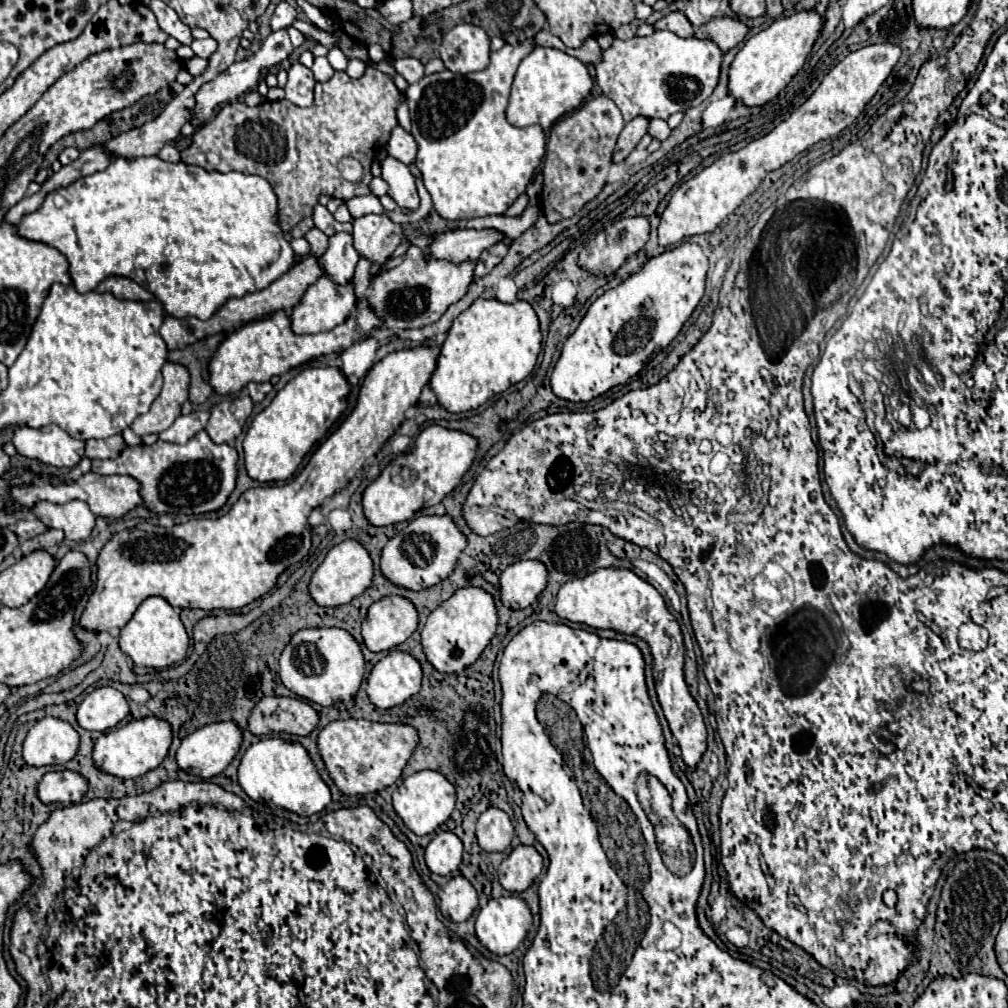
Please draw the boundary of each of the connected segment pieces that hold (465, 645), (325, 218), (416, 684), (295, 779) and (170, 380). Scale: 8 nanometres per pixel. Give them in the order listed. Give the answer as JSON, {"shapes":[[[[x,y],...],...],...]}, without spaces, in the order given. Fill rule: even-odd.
{"shapes":[[[[476,586],[460,588],[428,616],[426,626],[422,628],[422,646],[426,658],[440,672],[460,672],[470,666],[490,644],[492,636],[496,634],[496,626],[498,616],[494,598]]],[[[316,206],[314,208],[314,216],[312,216],[316,228],[320,228],[326,236],[332,236],[336,232],[352,232],[352,222],[338,222],[328,210],[326,206]]],[[[392,650],[372,668],[366,692],[374,706],[392,708],[414,696],[420,690],[420,682],[420,662],[408,652]]],[[[262,738],[252,744],[240,760],[238,782],[252,800],[272,802],[300,816],[318,814],[332,800],[330,788],[320,778],[308,750],[300,742],[286,742],[282,738]]],[[[166,362],[162,366],[162,376],[164,376],[162,392],[152,402],[150,410],[138,416],[130,426],[132,432],[138,436],[158,434],[166,430],[180,416],[180,406],[188,400],[190,374],[182,364]]]]}

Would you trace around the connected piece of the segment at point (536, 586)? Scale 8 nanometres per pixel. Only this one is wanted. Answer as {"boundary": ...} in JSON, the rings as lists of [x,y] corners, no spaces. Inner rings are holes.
{"boundary":[[[520,560],[508,566],[500,576],[500,594],[504,606],[522,610],[536,602],[548,584],[548,570],[544,562]]]}

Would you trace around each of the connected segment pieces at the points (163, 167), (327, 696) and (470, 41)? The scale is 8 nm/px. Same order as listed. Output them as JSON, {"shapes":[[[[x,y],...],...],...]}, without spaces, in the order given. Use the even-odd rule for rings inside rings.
{"shapes":[[[[144,156],[144,158],[136,158],[132,162],[124,160],[124,158],[116,158],[110,162],[110,166],[106,170],[96,172],[92,176],[86,176],[86,178],[66,186],[66,188],[50,192],[46,196],[44,204],[40,206],[40,210],[22,218],[22,222],[18,224],[18,234],[28,238],[28,240],[44,242],[44,244],[58,248],[70,262],[70,276],[74,280],[74,288],[78,292],[94,290],[98,286],[98,282],[102,282],[108,276],[126,276],[126,278],[138,282],[140,286],[144,286],[148,292],[152,292],[156,296],[156,300],[162,302],[164,310],[174,318],[194,316],[200,320],[208,320],[220,306],[224,306],[226,300],[242,298],[244,294],[264,290],[268,284],[272,284],[282,274],[286,274],[290,270],[290,266],[294,264],[294,258],[296,258],[290,242],[284,238],[284,232],[278,224],[278,198],[276,198],[272,186],[264,178],[248,176],[248,174],[240,174],[240,172],[226,172],[226,174],[214,172],[214,170],[208,172],[200,166],[190,166],[184,162],[170,164],[170,162],[160,160],[158,156]]],[[[304,628],[292,636],[280,656],[280,678],[288,690],[320,706],[348,702],[364,678],[364,654],[352,634],[342,628]]],[[[460,24],[452,28],[440,44],[440,58],[454,74],[484,70],[490,56],[490,38],[480,26]]]]}

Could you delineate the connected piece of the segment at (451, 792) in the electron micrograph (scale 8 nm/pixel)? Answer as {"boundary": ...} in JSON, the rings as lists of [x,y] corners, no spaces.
{"boundary":[[[420,770],[398,784],[398,788],[392,794],[392,802],[394,802],[396,814],[404,820],[404,824],[416,836],[424,836],[424,834],[432,834],[442,822],[450,818],[456,804],[456,790],[440,772]]]}

